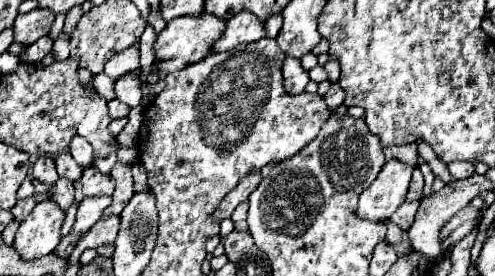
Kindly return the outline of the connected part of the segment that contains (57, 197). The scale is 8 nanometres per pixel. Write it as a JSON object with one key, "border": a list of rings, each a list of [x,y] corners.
{"border":[[[59,178],[53,188],[51,188],[51,200],[61,206],[61,210],[67,212],[67,208],[73,204],[73,182],[71,180],[65,180],[65,178]]]}

